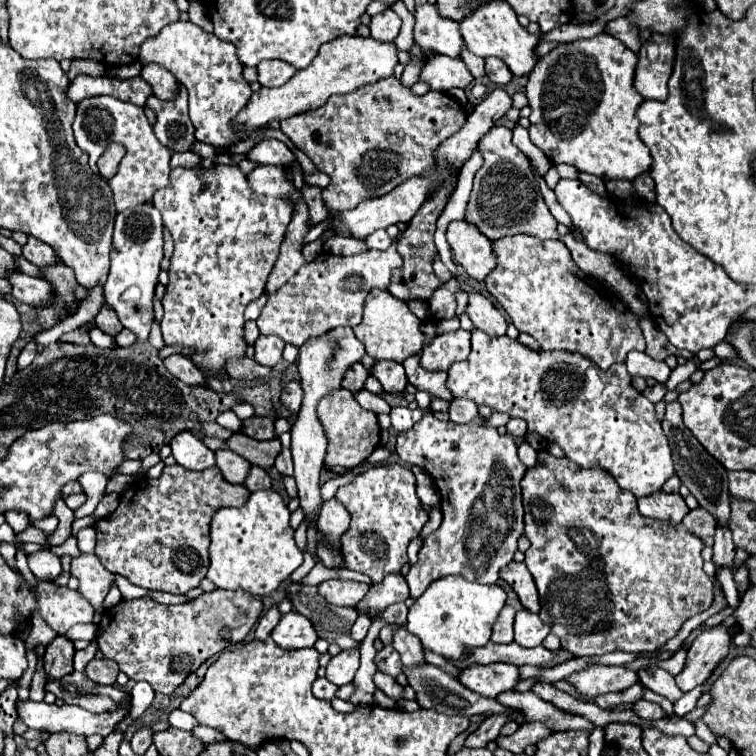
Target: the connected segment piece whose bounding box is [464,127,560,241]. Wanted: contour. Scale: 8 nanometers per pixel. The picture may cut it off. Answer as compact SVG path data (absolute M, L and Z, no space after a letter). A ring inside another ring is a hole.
M506 127L490 129L478 145L484 165L474 175L472 193L468 199L464 221L474 225L490 241L498 241L506 235L532 235L538 239L558 239L556 219L544 205L544 197L530 169L530 161L512 143L512 131Z

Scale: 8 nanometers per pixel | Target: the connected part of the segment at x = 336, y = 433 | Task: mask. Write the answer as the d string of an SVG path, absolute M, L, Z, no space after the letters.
M338 389L338 391L332 391L332 395L328 393L326 397L320 399L316 413L328 437L328 447L326 447L326 457L324 457L326 465L340 465L346 469L354 469L356 465L366 461L368 455L378 447L380 425L378 425L376 413L360 409L360 405L352 401L352 391Z

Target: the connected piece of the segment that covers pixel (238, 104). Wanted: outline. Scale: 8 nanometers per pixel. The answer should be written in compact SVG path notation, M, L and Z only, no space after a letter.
M176 21L172 25L166 25L162 29L162 33L158 33L156 37L144 41L144 45L140 47L140 61L142 63L160 63L162 67L170 69L170 73L174 73L174 77L186 87L188 99L190 99L190 121L196 127L198 141L208 143L212 147L224 147L224 145L236 141L238 133L232 129L232 117L236 117L236 113L248 103L252 89L242 79L242 67L240 67L240 61L236 61L234 45L220 41L218 37L214 37L214 33L206 33L190 21Z

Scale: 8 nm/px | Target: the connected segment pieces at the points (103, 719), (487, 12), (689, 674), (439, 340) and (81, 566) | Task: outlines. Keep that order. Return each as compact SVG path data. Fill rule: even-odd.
M18 701L18 719L22 719L28 727L32 727L32 729L38 729L38 731L50 731L50 733L58 733L58 731L70 731L70 733L80 733L80 735L94 735L94 733L98 733L98 735L102 735L102 737L108 737L114 729L116 729L116 725L120 723L120 721L124 721L126 717L130 715L130 711L128 709L124 709L124 705L120 707L120 709L116 709L116 711L104 711L104 713L92 713L92 711L88 711L88 709L82 709L82 707L78 707L78 705L62 705L62 707L58 707L58 705L48 705L48 703L44 703L44 701L40 701L40 703L34 703L34 701Z
M490 1L488 5L482 5L476 13L460 21L460 33L470 53L484 59L486 57L502 59L516 77L528 77L540 59L536 55L536 47L542 37L528 33L528 29L518 23L516 13L506 5L506 1Z
M724 625L702 631L690 645L686 667L680 675L675 676L677 686L683 693L694 689L714 673L720 661L730 651L730 635Z
M458 329L432 339L422 351L420 365L426 371L446 371L452 363L464 361L468 353L470 353L470 333Z
M82 551L72 559L70 573L80 581L78 591L96 607L96 611L102 611L102 601L114 585L114 573L110 573L96 555Z

